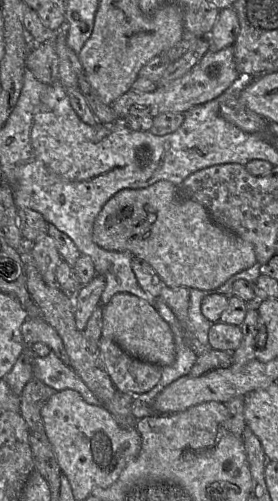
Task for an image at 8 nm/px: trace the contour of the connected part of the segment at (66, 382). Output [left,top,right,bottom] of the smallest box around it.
[33,351,101,405]

